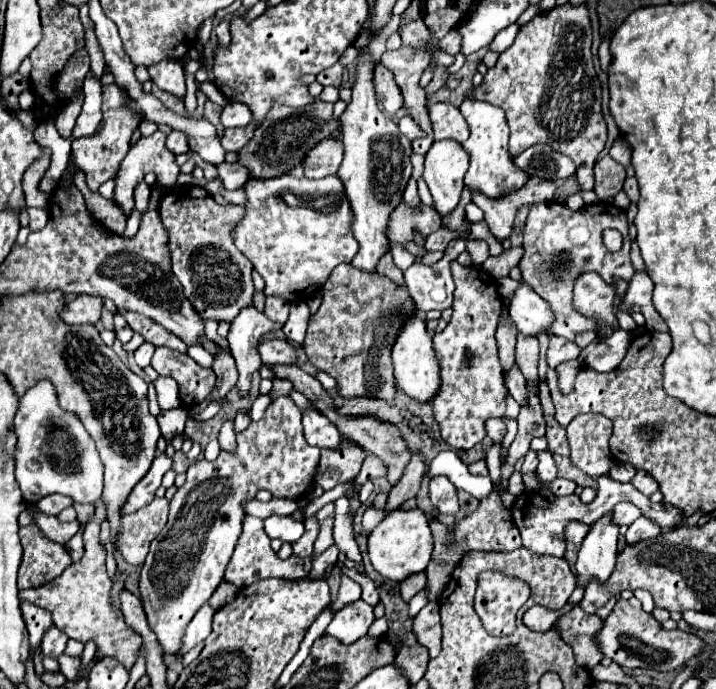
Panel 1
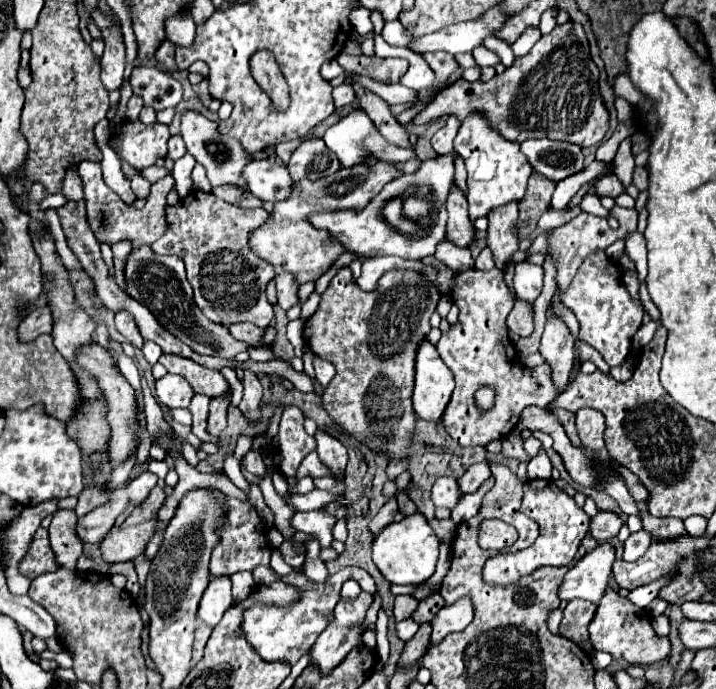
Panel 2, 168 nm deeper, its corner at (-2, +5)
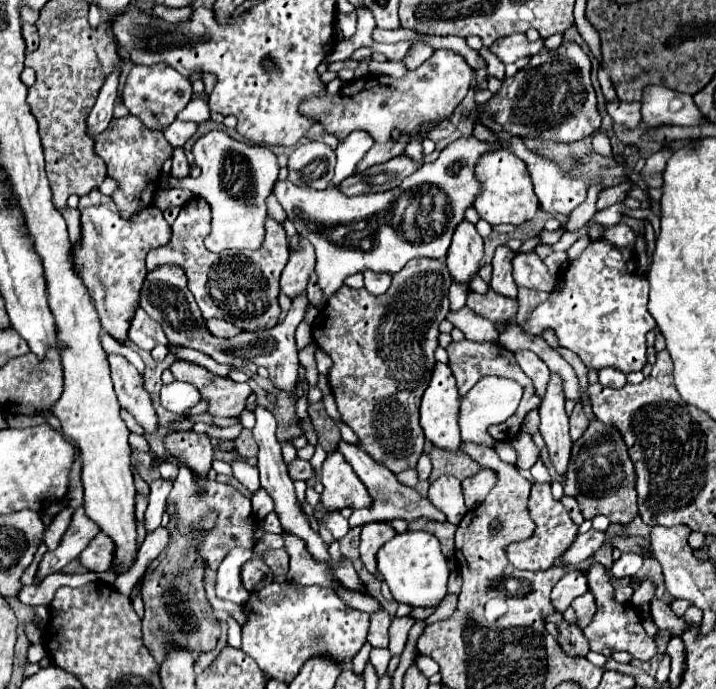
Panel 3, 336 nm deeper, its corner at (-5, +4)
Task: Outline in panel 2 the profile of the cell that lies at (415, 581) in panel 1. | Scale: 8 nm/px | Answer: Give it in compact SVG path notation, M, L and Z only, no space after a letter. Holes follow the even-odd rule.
M397 596L395 598L395 610L393 610L397 622L403 618L409 618L413 614L413 610L417 608L417 604L419 604L419 600L413 596Z

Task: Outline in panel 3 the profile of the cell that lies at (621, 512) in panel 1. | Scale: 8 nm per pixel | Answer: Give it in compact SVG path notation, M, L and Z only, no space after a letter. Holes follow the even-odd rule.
M590 529L574 539L570 549L566 549L562 557L558 557L558 563L554 563L554 567L574 567L592 557L602 547L602 543L604 543L604 533Z

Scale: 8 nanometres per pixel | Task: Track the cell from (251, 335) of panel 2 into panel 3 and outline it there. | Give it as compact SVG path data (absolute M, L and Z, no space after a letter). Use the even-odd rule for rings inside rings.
M208 319L208 321L206 321L206 329L208 329L214 337L234 337L234 335L242 333L238 327L230 325L228 321L222 321L222 319Z

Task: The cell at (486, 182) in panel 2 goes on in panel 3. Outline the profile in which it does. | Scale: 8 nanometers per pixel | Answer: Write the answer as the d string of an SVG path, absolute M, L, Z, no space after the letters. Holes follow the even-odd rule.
M506 149L490 151L480 159L476 167L476 175L482 183L482 191L478 193L474 207L480 213L480 217L486 219L490 225L500 225L500 223L522 225L536 215L538 199L534 197L530 173L526 169L526 163L520 161L516 155L512 155Z

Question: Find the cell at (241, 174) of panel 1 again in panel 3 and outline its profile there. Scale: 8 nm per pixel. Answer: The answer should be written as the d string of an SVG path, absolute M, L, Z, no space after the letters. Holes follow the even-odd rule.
M460 137L452 141L434 163L422 165L418 171L408 175L400 187L384 193L362 193L348 197L336 187L318 191L292 185L290 181L276 181L274 195L288 213L288 219L296 225L298 233L316 247L316 273L324 293L322 307L352 273L372 269L376 273L394 275L414 257L444 257L454 229L460 221L464 221L466 209L474 205L476 195L482 191L482 185L478 185L474 175L474 165L482 153L498 147L498 143L478 141L476 137ZM404 197L406 203L402 211L402 203L398 209L398 201ZM298 211L302 213L300 217ZM308 221L324 223L326 229L310 231L306 227ZM340 225L348 227L348 235L342 243L330 239L330 231Z

